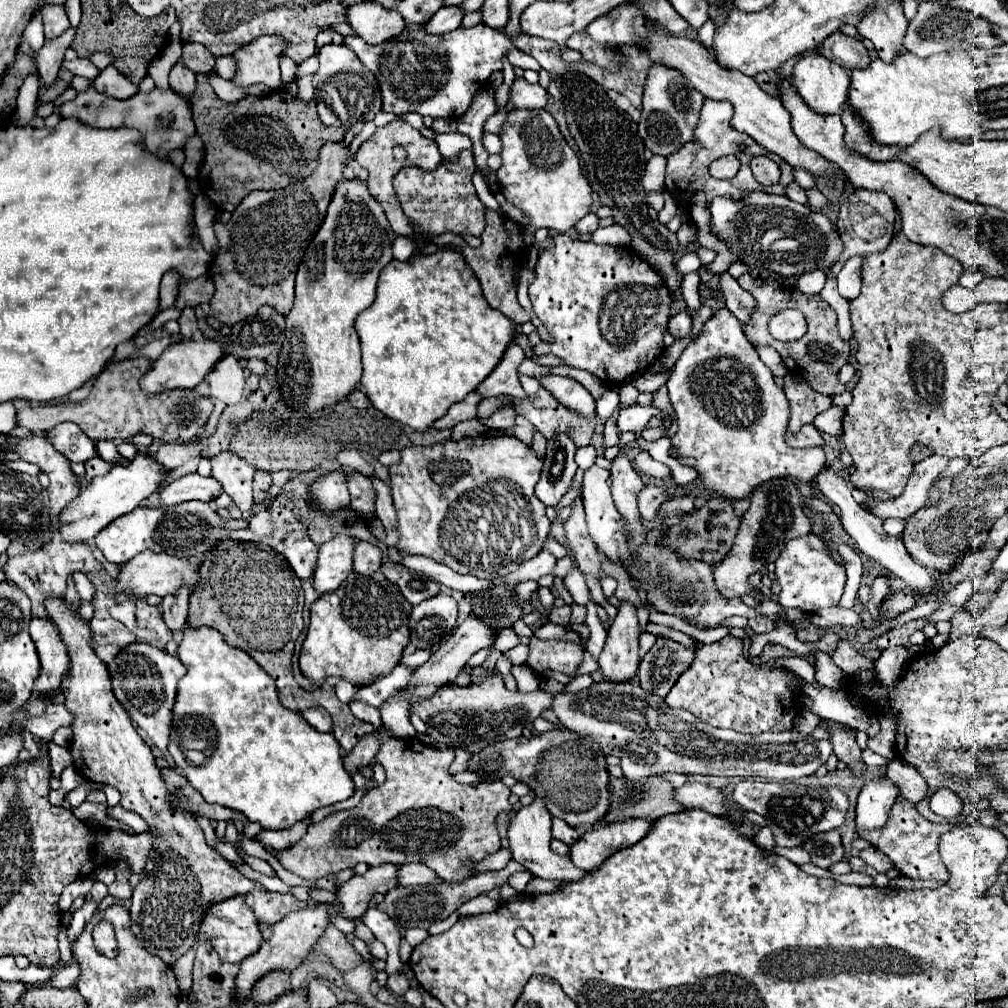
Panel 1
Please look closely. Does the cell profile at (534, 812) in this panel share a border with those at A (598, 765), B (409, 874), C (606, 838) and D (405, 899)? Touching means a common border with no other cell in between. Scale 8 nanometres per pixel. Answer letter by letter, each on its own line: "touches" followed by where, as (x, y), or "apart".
A: touches (544, 804)
B: apart
C: touches (573, 864)
D: touches (520, 863)

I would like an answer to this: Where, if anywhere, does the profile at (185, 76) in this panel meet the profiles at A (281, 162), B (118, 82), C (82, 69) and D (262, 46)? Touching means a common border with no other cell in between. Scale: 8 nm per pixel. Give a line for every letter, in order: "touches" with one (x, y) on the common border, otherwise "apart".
A: touches (194, 87)
B: apart
C: apart
D: apart

